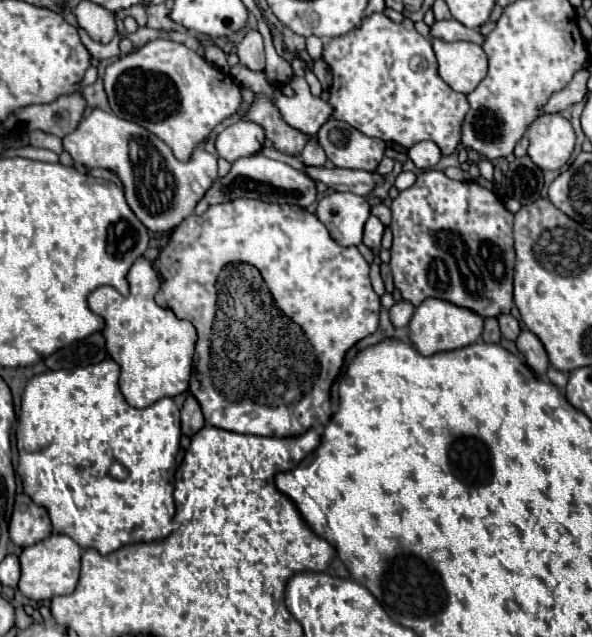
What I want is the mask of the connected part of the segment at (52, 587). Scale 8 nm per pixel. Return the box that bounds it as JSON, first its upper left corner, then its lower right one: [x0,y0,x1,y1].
[19,533,81,601]

